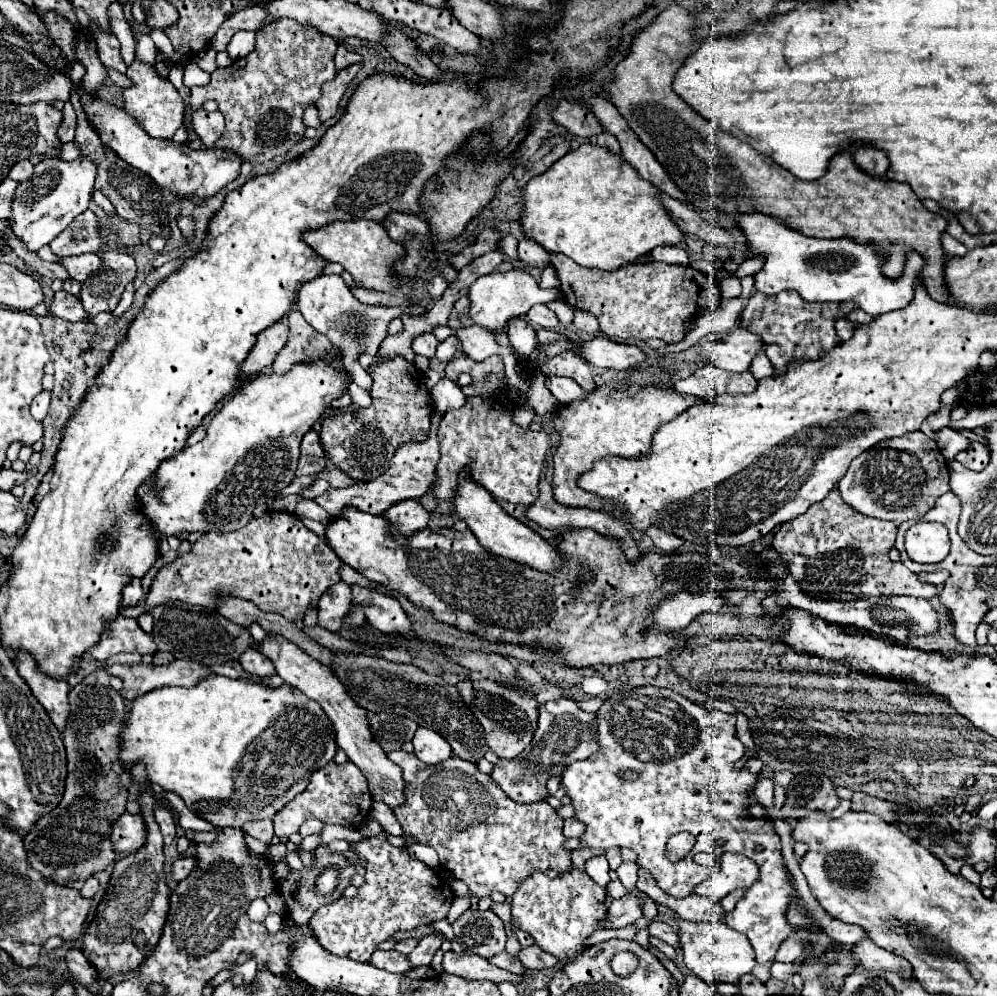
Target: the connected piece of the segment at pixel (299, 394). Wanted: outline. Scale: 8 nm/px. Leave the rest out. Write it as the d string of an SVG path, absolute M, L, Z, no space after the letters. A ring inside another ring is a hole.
M335 348L333 356L327 356L327 358L319 358L319 360L313 360L313 362L297 362L291 366L291 370L283 372L283 374L261 374L257 376L255 380L251 380L249 384L245 384L211 420L209 428L207 428L207 436L197 442L195 446L185 446L177 456L173 458L167 458L159 470L157 470L157 478L153 484L145 484L139 488L139 500L143 504L143 512L145 516L149 518L153 530L157 532L157 536L165 536L165 534L181 534L181 532L231 532L231 530L237 530L241 526L245 526L251 518L253 518L253 510L255 506L259 504L267 504L271 498L275 498L293 478L295 478L295 470L297 470L297 460L299 460L299 444L301 444L301 438L303 434L307 434L311 430L311 426L321 418L321 414L331 406L333 400L339 400L345 392L347 392L347 380L349 380L349 372L345 370L343 366L343 354L339 348Z

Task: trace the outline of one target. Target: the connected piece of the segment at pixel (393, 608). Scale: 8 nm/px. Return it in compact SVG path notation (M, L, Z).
M357 584L351 586L351 592L353 592L353 604L363 606L367 614L367 622L373 628L389 636L395 632L405 632L409 628L409 620L405 612L401 610L399 602L389 594L381 594L373 588L363 588Z

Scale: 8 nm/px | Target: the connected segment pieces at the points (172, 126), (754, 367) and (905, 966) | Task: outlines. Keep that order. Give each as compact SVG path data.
M135 56L135 60L127 66L125 76L133 82L133 86L123 88L123 110L133 116L137 120L137 124L153 138L163 138L169 140L173 138L175 130L181 128L183 124L183 116L185 116L185 104L177 92L177 88L163 78L157 78L157 72L151 68L151 64L139 60Z
M757 354L757 358L751 364L751 372L755 376L755 380L763 380L771 374L773 366L769 366L769 358L765 354Z
M863 940L851 948L853 956L859 958L857 970L881 970L881 972L899 972L903 980L913 978L913 970L905 958L897 958L887 950L873 946L873 940Z

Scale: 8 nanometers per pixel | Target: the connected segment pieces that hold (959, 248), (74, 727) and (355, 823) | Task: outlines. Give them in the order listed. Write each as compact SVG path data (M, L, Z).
M943 234L943 248L945 248L947 256L963 256L967 250L959 240L951 238L949 234Z
M103 668L91 672L85 676L83 682L79 682L75 688L69 692L69 718L65 724L63 742L67 750L67 780L65 780L65 794L61 804L47 816L43 816L35 830L25 836L25 844L29 846L29 862L31 866L41 872L45 878L57 882L57 884L69 884L75 880L87 880L89 876L105 870L109 862L115 862L115 850L111 846L111 832L109 824L125 812L127 796L129 796L129 786L131 786L131 776L125 772L125 768L119 762L119 732L121 732L121 720L125 718L125 702L117 690L111 688L109 684L111 676L105 674Z
M349 760L345 764L329 762L327 766L323 766L311 776L311 782L307 784L301 796L293 798L293 802L289 802L283 810L279 810L273 816L275 836L297 834L301 824L309 818L319 818L323 824L339 824L349 830L357 830L367 820L371 802L373 800L367 788L367 778L363 778L361 770L353 762Z

